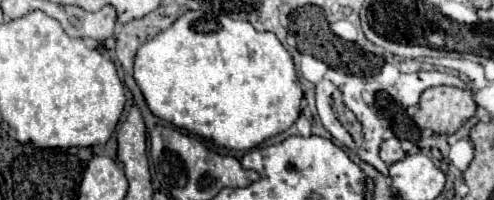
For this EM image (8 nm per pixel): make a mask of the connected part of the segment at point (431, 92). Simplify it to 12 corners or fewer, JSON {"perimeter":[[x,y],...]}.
{"perimeter":[[470,90],[422,92],[412,116],[420,130],[454,134],[476,112]]}

